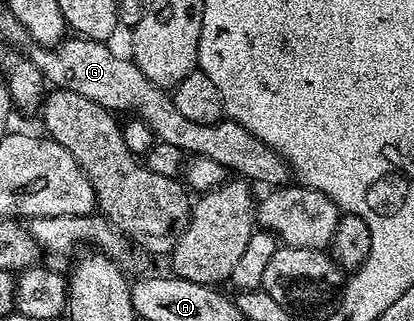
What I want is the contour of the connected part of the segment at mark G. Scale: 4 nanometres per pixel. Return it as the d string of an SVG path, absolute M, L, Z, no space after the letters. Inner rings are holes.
M67 36L56 46L32 45L29 57L43 74L44 81L54 89L77 92L77 96L85 96L112 112L128 110L128 115L142 118L145 124L149 124L158 141L173 144L173 148L183 151L184 155L208 157L223 165L232 175L252 183L264 182L267 188L288 185L292 173L287 161L269 148L269 144L257 140L249 128L241 128L241 124L230 120L197 124L187 119L164 87L153 84L153 80L149 80L130 57L122 58L109 47L107 42Z

